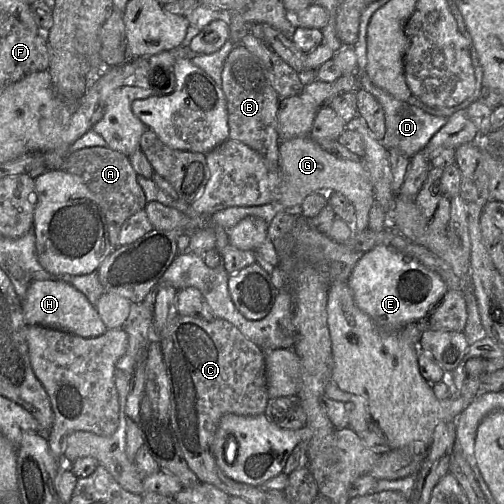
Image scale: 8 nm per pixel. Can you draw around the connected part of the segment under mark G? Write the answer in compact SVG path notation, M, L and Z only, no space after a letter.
M310 136L280 141L281 187L278 206L283 209L299 208L304 199L314 192L338 192L352 202L356 211L354 225L336 217L327 234L337 243L345 243L354 232L368 229L369 213L376 202L375 190L370 173L362 161L339 159L325 151Z

